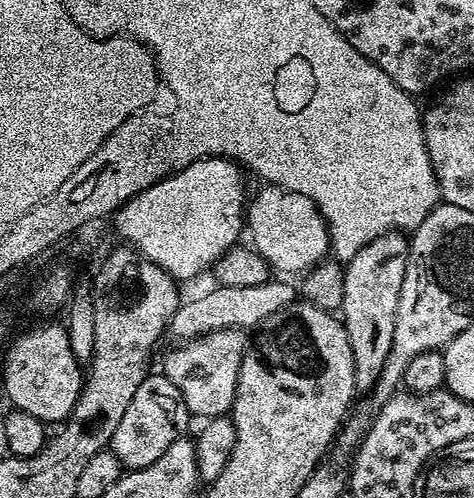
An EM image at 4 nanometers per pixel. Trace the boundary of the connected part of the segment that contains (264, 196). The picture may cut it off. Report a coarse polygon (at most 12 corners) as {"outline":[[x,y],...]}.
{"outline":[[266,184],[245,209],[272,270],[305,273],[330,250],[313,201]]}

